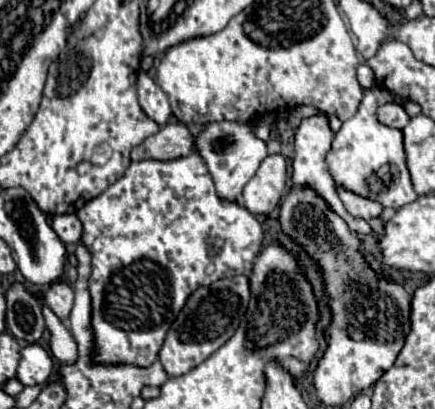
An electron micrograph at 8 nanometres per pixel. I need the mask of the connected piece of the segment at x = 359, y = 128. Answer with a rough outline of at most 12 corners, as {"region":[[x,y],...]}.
{"region":[[364,91],[326,157],[338,185],[384,207],[416,201],[394,101]]}

